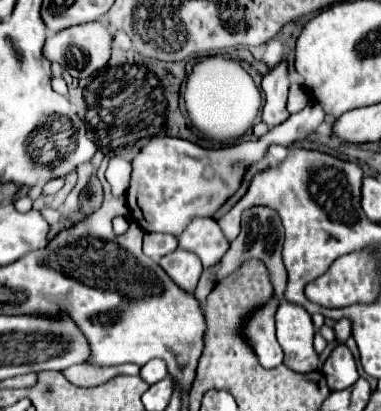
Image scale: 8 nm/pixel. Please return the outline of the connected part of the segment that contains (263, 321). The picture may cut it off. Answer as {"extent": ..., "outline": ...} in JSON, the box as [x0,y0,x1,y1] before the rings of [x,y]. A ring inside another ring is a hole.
{"extent":[245,297,283,369],"outline":[[[273,297],[273,303],[265,305],[265,309],[259,309],[255,315],[251,315],[245,335],[249,337],[249,343],[253,345],[257,357],[261,359],[261,365],[265,369],[271,369],[275,365],[283,363],[283,349],[275,339],[273,331],[273,313],[277,309],[279,301]]]}

